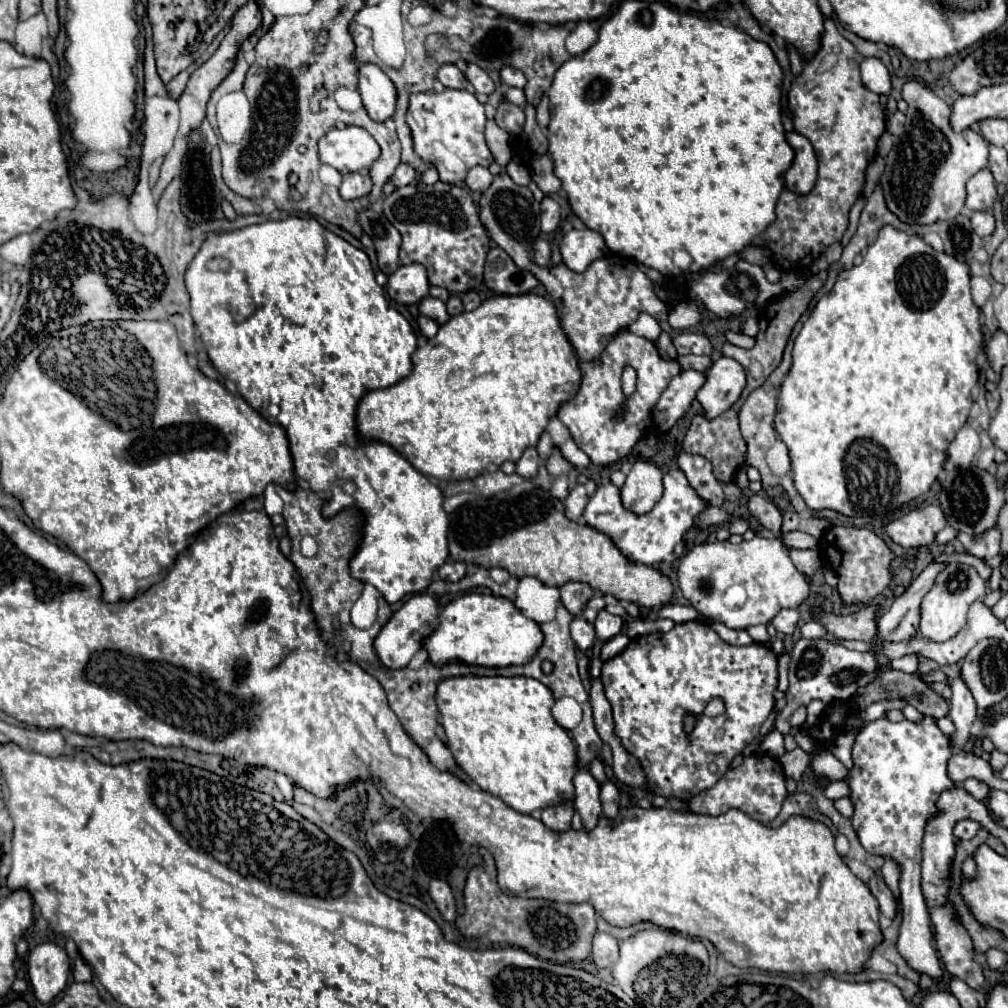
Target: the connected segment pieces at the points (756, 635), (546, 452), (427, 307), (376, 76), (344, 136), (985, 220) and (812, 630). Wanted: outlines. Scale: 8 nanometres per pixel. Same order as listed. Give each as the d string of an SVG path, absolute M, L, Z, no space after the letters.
M757 625L746 628L748 634L755 642L772 641L772 638L768 634L766 625Z
M545 431L545 433L541 435L539 443L537 443L537 453L539 453L539 457L545 461L545 459L551 455L551 451L553 451L553 449L555 449L555 445L553 445L553 441L551 441L549 433Z
M425 297L421 303L419 303L419 313L425 315L425 317L431 317L433 321L437 321L439 325L447 323L449 321L449 315L445 311L445 303L441 299L435 299L435 297Z
M363 63L357 71L359 79L359 95L363 99L363 107L367 109L373 121L385 121L395 111L397 91L391 79L383 73L383 69L375 63Z
M361 127L331 129L319 139L319 159L339 173L369 169L379 157L379 145Z
M977 211L971 215L971 225L979 237L989 237L995 231L995 217L989 211Z
M809 621L801 627L801 633L803 637L807 639L815 639L815 637L827 637L827 641L839 641L837 637L831 637L831 633L827 633L827 629L823 629L823 625L815 623L815 621Z

